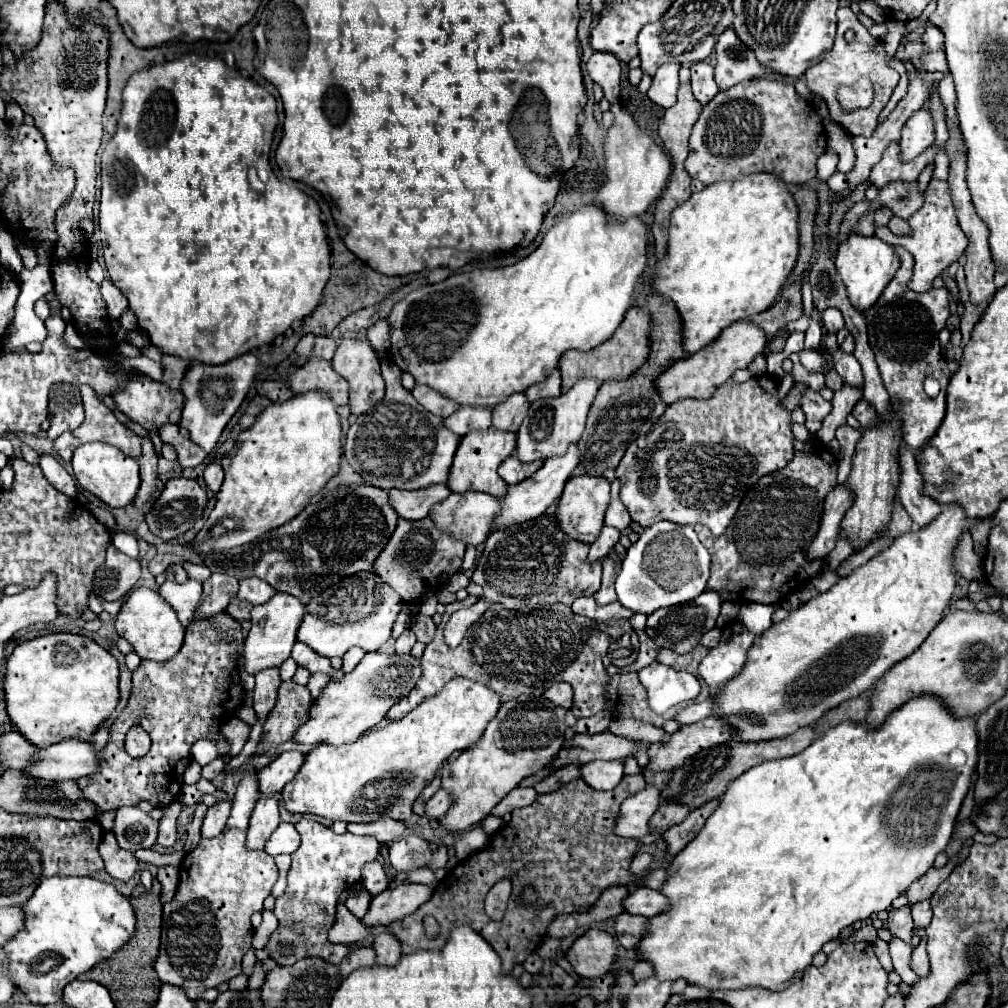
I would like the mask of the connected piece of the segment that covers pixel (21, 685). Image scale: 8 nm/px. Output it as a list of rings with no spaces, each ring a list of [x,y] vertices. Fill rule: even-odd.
[[[56,632],[16,646],[4,676],[6,710],[16,728],[38,748],[78,738],[90,740],[118,704],[118,660],[92,638]]]

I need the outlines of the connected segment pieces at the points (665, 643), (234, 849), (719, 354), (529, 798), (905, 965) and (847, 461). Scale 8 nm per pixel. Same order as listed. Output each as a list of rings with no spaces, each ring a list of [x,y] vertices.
[[[702,592],[702,596],[694,598],[686,606],[662,608],[662,610],[650,614],[648,622],[646,622],[646,634],[660,648],[670,648],[672,652],[676,652],[680,656],[690,654],[700,644],[700,638],[708,630],[712,630],[716,626],[716,618],[720,614],[720,606],[722,606],[722,600],[720,600],[720,596],[716,592]]]
[[[244,772],[244,778],[238,784],[234,794],[232,812],[226,822],[226,828],[214,838],[202,838],[200,844],[188,852],[180,864],[180,886],[172,902],[164,904],[164,920],[162,920],[162,944],[160,954],[156,958],[156,972],[162,982],[184,988],[188,998],[198,1000],[208,988],[218,988],[230,978],[242,972],[242,956],[252,946],[252,926],[250,916],[254,912],[262,912],[262,902],[270,896],[274,882],[278,880],[276,862],[266,850],[250,850],[246,848],[246,830],[254,810],[254,804],[260,798],[258,788],[258,772]]]
[[[738,320],[730,324],[712,344],[698,350],[696,354],[690,354],[684,360],[674,362],[660,376],[658,390],[662,394],[662,400],[666,404],[672,404],[680,398],[708,398],[714,392],[714,388],[724,384],[734,374],[734,370],[748,368],[748,364],[766,348],[766,344],[768,344],[768,336],[758,324],[748,320]]]
[[[514,788],[490,814],[502,818],[506,812],[512,812],[514,808],[526,808],[534,804],[534,800],[538,800],[538,792],[534,788]]]
[[[894,938],[890,942],[890,956],[892,956],[892,962],[894,962],[894,970],[900,974],[902,982],[906,982],[908,986],[914,986],[920,976],[914,974],[912,968],[910,968],[910,954],[912,954],[912,948],[906,946],[902,940]]]
[[[848,424],[836,430],[836,440],[840,444],[840,466],[838,466],[838,482],[844,482],[852,470],[852,456],[856,452],[856,444],[862,438],[862,432],[850,428]]]

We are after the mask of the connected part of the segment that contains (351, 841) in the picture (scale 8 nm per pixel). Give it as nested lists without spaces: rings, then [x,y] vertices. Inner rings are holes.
[[[302,818],[294,826],[302,838],[302,844],[292,854],[286,892],[276,898],[274,914],[280,920],[280,926],[272,932],[266,948],[270,950],[270,956],[282,966],[294,964],[304,956],[320,956],[332,964],[340,964],[350,948],[346,944],[330,944],[326,940],[328,930],[336,920],[336,902],[342,890],[362,882],[362,868],[366,862],[374,862],[378,858],[380,844],[372,836],[354,836],[350,832],[334,834],[328,826],[308,818]],[[280,942],[290,944],[290,954],[278,952]]]

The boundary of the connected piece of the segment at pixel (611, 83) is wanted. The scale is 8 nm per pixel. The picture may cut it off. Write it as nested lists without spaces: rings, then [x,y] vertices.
[[[594,52],[586,64],[586,70],[590,74],[590,78],[602,86],[604,90],[604,98],[614,104],[618,102],[618,94],[620,94],[620,62],[616,56],[606,54],[606,52]]]

